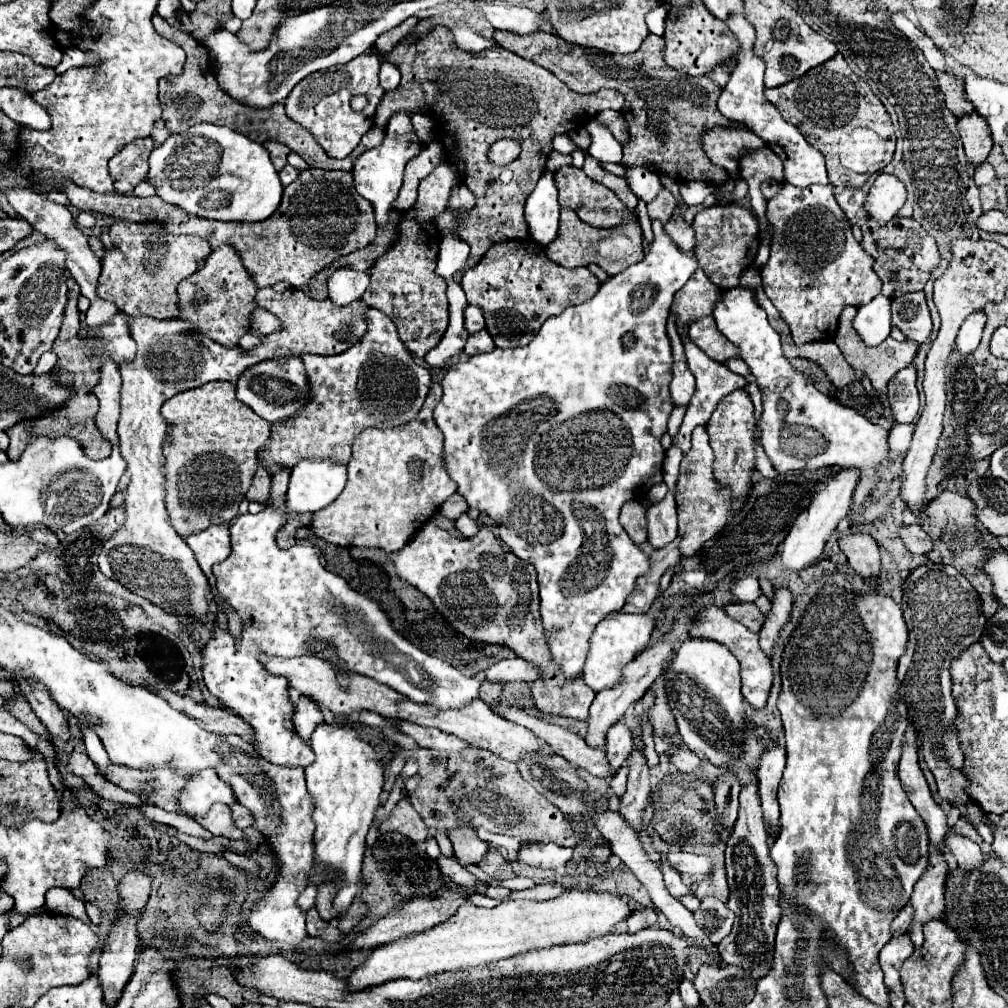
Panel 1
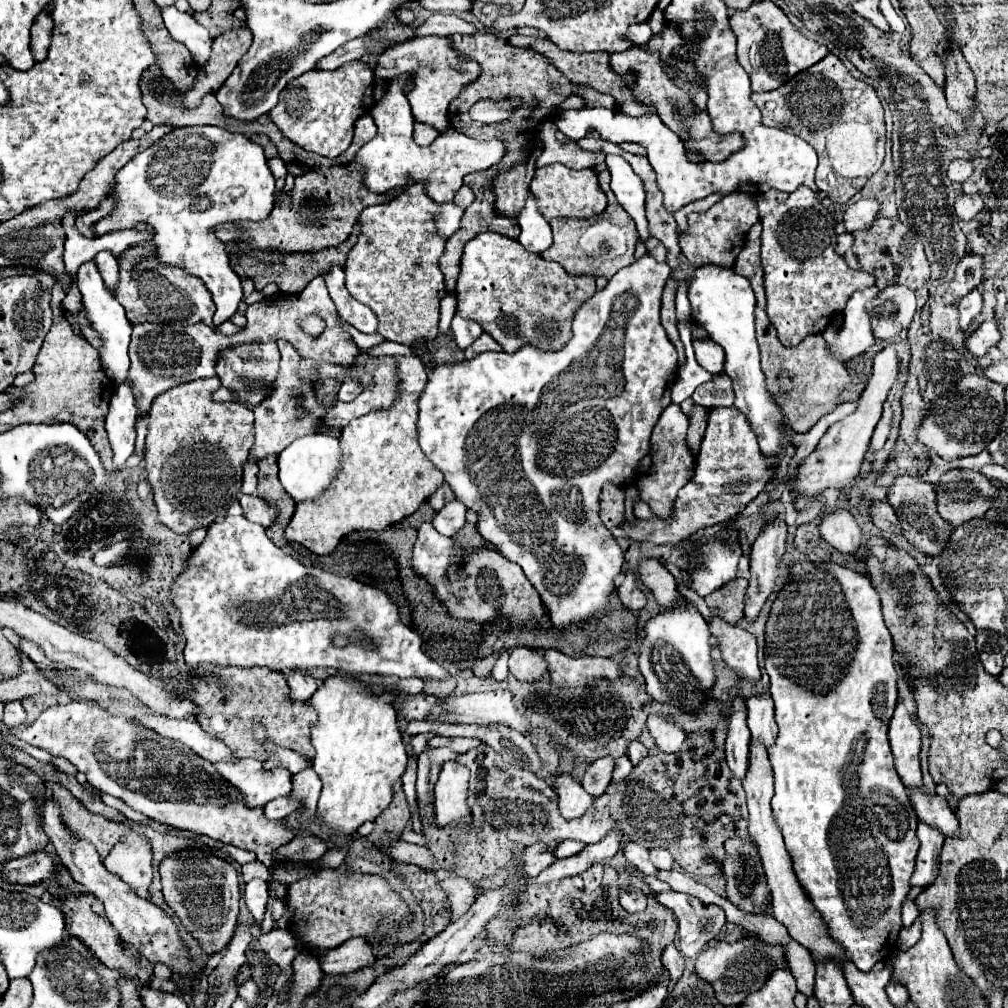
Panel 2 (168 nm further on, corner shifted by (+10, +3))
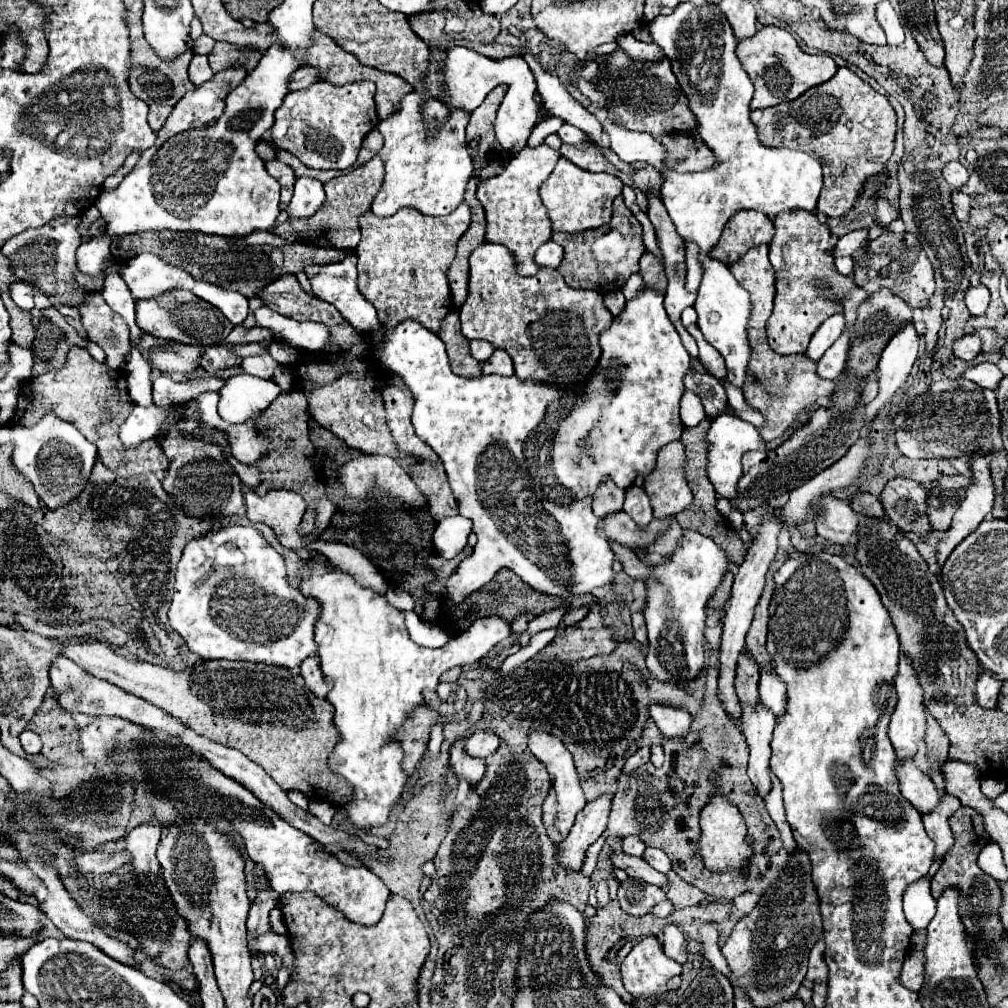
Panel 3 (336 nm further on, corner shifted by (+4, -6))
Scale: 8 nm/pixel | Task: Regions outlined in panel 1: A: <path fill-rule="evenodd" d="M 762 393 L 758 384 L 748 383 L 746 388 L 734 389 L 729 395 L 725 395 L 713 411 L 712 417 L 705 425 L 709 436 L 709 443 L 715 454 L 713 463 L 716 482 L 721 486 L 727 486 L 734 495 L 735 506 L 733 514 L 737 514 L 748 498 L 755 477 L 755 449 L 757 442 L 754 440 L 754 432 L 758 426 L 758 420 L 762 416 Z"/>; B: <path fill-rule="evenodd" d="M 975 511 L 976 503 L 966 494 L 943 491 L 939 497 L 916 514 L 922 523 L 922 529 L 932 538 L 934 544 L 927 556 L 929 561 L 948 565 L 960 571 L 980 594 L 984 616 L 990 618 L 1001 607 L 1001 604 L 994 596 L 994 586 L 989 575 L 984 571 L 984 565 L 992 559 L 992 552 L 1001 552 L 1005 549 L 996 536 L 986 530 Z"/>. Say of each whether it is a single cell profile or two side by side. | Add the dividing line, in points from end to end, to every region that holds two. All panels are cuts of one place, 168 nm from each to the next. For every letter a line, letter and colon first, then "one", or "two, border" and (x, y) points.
A: two, border (745, 388), (744, 390), (752, 403), (753, 414), (757, 421)
B: one

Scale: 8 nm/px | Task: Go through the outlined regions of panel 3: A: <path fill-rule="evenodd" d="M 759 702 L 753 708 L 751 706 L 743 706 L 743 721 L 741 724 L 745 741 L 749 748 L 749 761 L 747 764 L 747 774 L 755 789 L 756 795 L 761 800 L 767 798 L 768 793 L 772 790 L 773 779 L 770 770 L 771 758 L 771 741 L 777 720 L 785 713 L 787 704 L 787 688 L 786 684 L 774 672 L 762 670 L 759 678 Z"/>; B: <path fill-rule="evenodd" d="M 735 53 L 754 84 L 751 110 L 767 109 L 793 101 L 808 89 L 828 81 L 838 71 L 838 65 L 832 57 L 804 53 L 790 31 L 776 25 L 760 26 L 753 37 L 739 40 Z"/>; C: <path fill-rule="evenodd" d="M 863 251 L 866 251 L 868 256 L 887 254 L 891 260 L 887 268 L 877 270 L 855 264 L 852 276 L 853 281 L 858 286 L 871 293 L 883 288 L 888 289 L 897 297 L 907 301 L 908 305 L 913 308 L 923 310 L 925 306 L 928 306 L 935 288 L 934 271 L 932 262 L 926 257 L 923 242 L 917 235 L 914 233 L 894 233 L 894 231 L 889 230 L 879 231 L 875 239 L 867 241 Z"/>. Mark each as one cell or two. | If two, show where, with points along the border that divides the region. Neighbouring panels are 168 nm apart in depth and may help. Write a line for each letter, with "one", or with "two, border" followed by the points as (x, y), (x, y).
A: two, border (759, 703), (765, 706), (777, 719)
B: one
C: one

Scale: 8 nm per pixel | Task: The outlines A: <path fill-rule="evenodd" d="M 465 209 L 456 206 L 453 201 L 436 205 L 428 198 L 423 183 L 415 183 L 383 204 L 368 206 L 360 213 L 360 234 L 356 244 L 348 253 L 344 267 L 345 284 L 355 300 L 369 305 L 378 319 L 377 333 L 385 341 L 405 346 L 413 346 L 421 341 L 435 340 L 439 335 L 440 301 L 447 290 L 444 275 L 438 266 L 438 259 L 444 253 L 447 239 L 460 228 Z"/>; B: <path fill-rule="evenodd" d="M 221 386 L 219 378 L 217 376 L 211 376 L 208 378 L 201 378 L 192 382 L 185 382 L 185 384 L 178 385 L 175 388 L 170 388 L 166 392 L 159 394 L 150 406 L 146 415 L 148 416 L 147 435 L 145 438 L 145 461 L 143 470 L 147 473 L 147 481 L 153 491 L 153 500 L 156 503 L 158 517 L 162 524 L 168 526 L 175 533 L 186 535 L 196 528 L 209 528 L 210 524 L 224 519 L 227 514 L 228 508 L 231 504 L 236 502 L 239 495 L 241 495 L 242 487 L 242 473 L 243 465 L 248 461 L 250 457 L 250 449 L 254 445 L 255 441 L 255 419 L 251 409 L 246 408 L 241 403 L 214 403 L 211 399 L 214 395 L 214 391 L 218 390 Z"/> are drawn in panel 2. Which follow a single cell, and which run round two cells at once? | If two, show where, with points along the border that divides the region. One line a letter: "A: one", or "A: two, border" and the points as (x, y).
A: two, border (440, 206), (434, 223), (437, 231), (447, 238)
B: one

